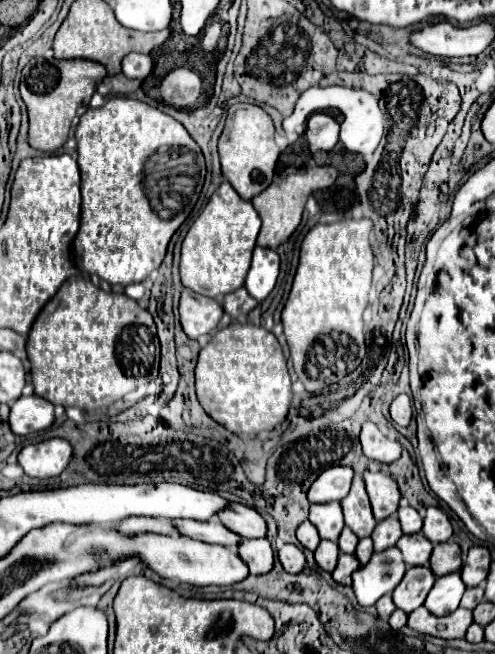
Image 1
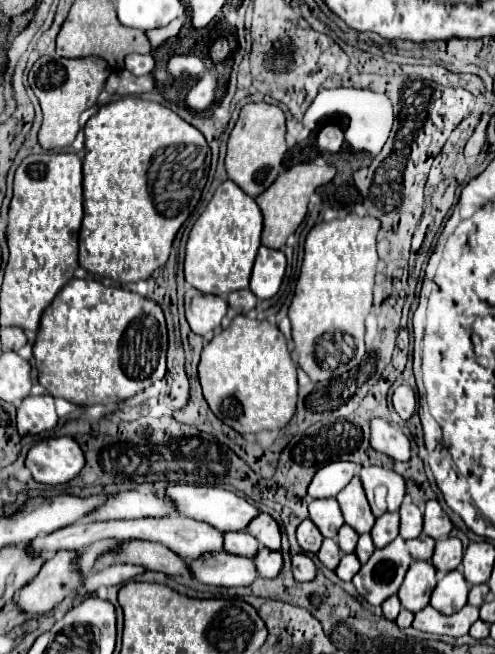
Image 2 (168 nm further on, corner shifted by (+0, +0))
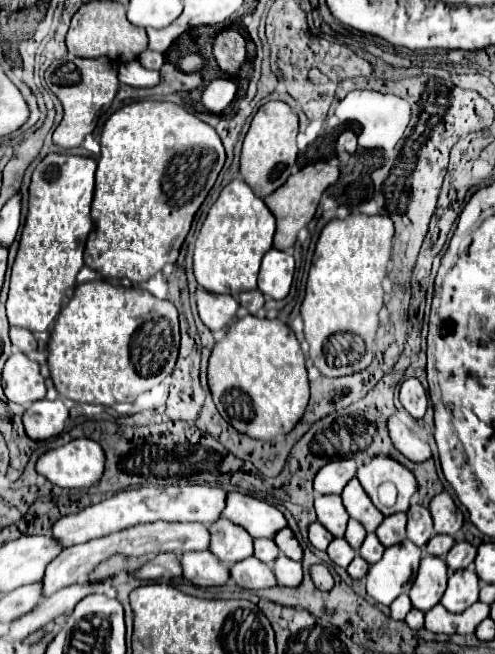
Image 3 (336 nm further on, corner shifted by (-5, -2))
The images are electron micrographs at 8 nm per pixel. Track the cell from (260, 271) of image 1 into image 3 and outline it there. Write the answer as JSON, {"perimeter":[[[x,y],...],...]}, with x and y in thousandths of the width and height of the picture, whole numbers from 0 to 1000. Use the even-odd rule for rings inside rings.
{"perimeter":[[[547,381],[535,387],[523,414],[523,442],[547,457],[572,457],[592,433],[596,396],[580,384]]]}

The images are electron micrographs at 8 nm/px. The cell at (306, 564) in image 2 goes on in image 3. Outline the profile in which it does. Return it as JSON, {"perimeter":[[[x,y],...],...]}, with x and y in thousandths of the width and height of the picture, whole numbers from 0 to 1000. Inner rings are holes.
{"perimeter":[[[632,864],[628,867],[628,885],[636,888],[636,898],[648,904],[665,904],[677,894],[673,879],[665,876],[665,870],[657,864]]]}

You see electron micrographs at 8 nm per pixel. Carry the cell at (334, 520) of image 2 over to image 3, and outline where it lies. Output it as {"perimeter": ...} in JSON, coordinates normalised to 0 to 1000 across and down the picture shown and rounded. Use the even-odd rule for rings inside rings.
{"perimeter":[[[644,757],[636,763],[636,781],[644,800],[673,815],[673,821],[693,821],[705,787],[689,766],[689,757]]]}

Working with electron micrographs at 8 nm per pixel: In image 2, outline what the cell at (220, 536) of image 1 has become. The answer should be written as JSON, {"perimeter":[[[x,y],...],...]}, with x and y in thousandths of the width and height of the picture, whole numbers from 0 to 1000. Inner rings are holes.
{"perimeter":[[[465,812],[465,815],[448,815],[448,818],[453,818],[453,839],[461,846],[513,852],[521,836],[525,836],[521,827],[497,812]]]}

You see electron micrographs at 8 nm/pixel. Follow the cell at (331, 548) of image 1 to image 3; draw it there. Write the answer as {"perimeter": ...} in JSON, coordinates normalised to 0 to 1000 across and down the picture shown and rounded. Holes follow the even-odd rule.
{"perimeter":[[[693,821],[673,824],[673,827],[665,830],[665,836],[661,836],[661,846],[665,846],[669,858],[673,858],[677,864],[685,864],[685,867],[701,867],[701,864],[717,855],[717,849],[721,849],[721,843],[709,839],[709,833],[705,833]]]}

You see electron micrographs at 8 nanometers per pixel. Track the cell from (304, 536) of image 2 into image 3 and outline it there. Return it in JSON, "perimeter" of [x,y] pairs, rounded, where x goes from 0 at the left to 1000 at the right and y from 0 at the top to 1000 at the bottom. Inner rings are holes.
{"perimeter":[[[636,797],[628,806],[624,806],[624,827],[632,836],[640,836],[644,843],[657,843],[661,833],[673,827],[673,818],[644,800]]]}

